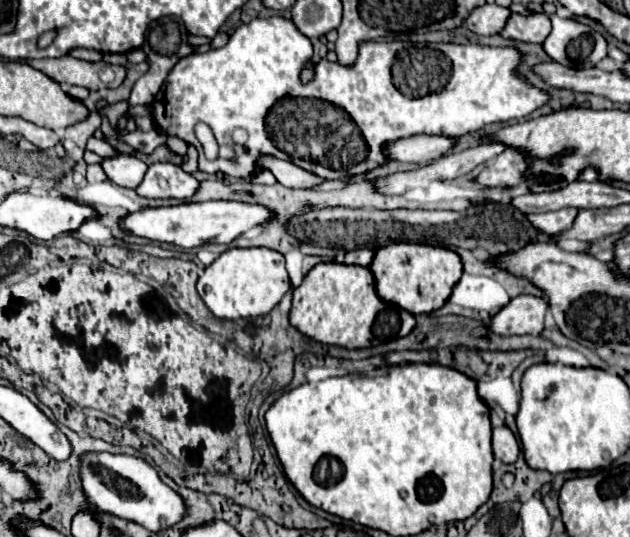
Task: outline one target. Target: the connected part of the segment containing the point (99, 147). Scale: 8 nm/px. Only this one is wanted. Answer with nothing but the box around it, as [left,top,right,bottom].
[88,137,118,157]

